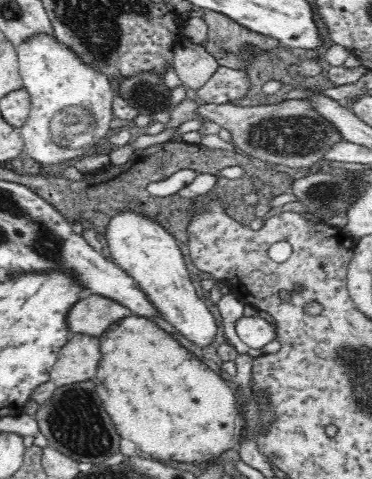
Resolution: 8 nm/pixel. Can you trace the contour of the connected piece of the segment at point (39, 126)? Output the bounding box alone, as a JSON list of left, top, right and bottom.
[16,32,113,164]

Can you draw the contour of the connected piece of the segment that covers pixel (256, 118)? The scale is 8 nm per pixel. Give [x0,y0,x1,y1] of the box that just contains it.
[198,99,342,168]

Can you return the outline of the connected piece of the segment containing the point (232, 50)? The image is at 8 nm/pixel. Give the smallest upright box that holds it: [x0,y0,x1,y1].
[201,9,280,69]

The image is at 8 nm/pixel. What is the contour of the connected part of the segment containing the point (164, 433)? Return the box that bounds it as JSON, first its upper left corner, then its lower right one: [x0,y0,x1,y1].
[93,312,239,462]

